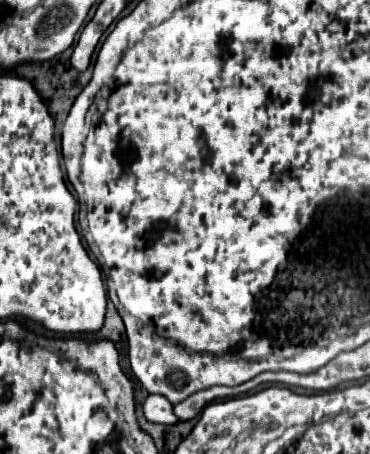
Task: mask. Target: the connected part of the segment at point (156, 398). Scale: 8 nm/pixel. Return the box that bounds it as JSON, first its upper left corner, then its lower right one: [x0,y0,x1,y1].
[143,395,178,425]

